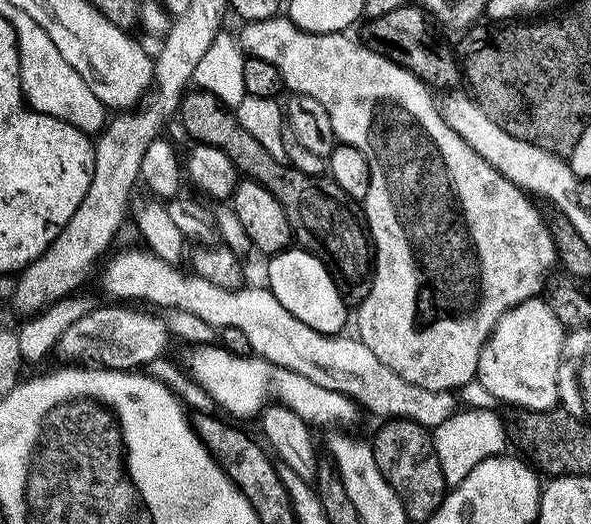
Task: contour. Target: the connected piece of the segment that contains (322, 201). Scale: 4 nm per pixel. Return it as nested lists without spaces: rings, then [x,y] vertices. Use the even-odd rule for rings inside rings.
[[[200,88],[186,90],[184,96],[181,97],[180,117],[182,128],[193,137],[194,143],[202,142],[211,148],[219,148],[219,152],[223,152],[223,156],[230,158],[233,165],[246,179],[263,184],[263,188],[267,188],[267,192],[271,192],[271,196],[275,196],[275,200],[279,200],[279,204],[283,204],[283,212],[287,212],[287,220],[293,229],[296,245],[300,249],[311,252],[323,263],[329,275],[335,280],[346,307],[360,306],[361,301],[367,296],[367,292],[371,292],[375,269],[373,240],[369,236],[369,225],[365,219],[362,203],[347,196],[347,192],[343,192],[343,188],[339,188],[339,184],[335,184],[328,176],[304,174],[296,170],[292,164],[275,160],[275,156],[271,156],[271,152],[266,152],[247,133],[247,128],[243,128],[243,124],[239,124],[236,113],[222,105],[222,102],[207,90]]]

